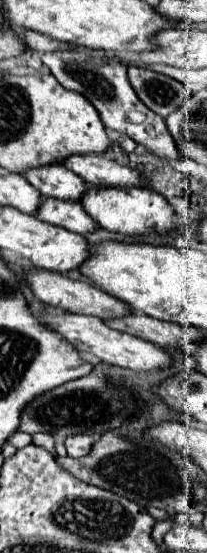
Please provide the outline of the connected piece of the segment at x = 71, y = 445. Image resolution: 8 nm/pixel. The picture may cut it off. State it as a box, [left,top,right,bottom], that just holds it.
[65,435,93,457]

